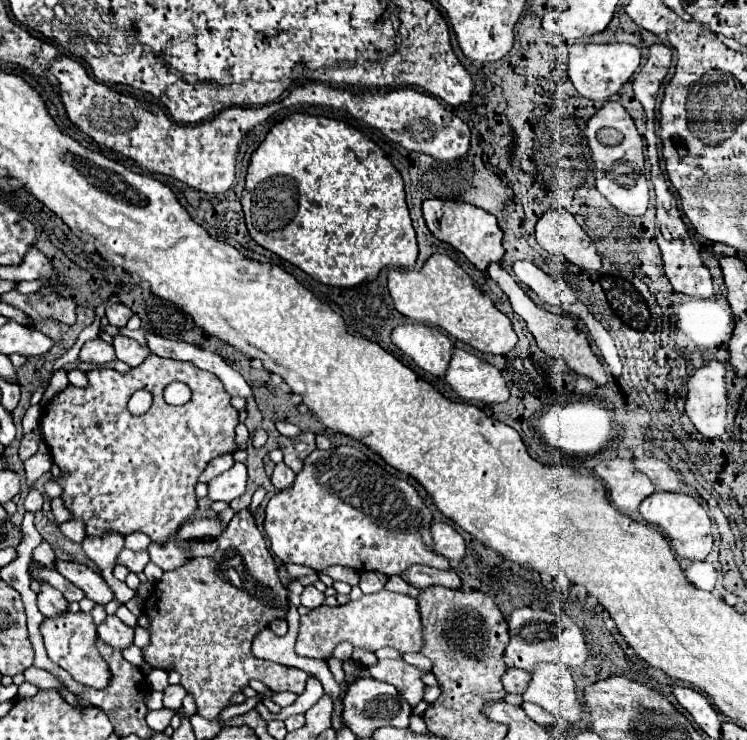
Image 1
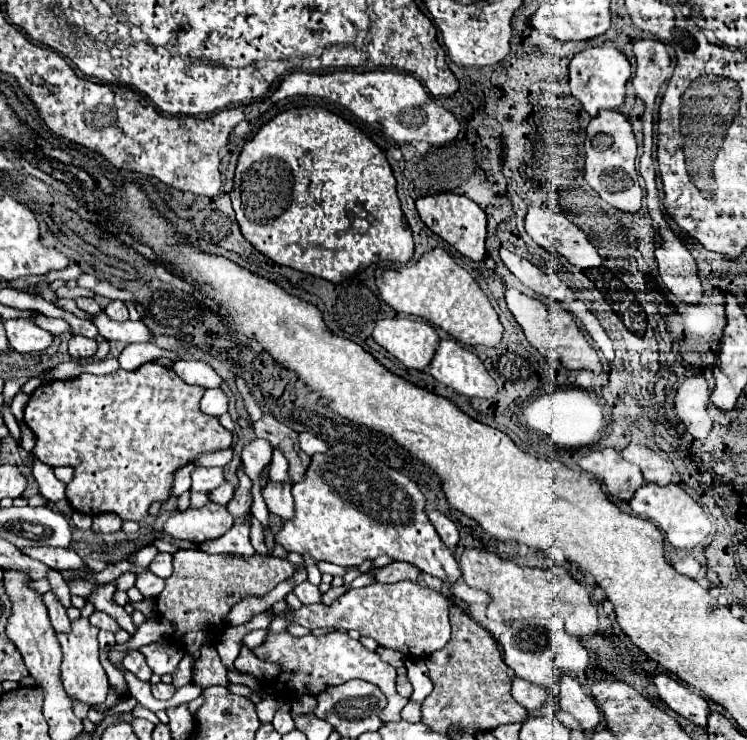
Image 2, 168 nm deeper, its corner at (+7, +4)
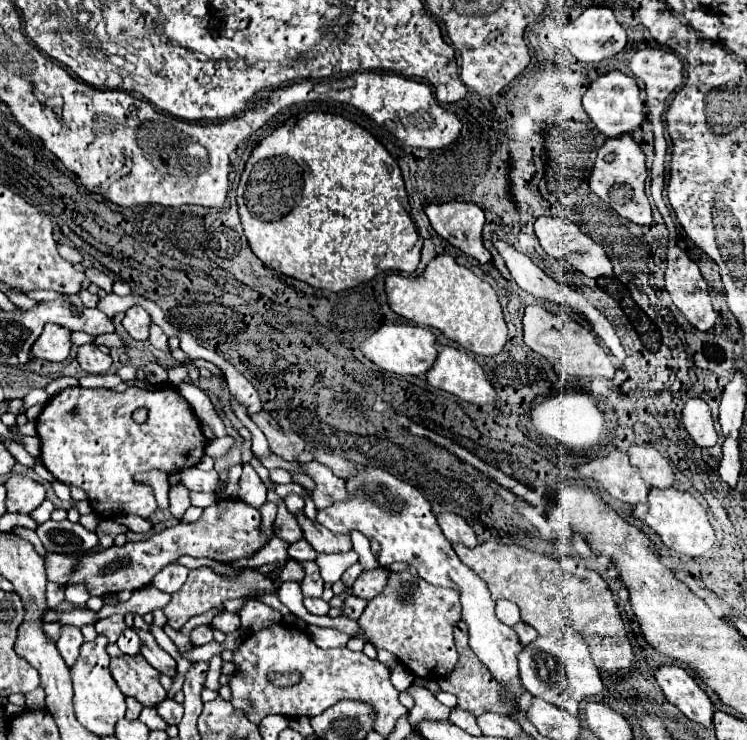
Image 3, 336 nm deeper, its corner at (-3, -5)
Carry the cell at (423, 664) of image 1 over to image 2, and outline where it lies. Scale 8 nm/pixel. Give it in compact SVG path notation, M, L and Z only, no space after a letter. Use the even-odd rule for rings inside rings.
M406 658L406 670L408 670L408 680L412 684L412 702L422 702L430 690L432 690L432 682L426 676L426 664L422 662L422 658Z

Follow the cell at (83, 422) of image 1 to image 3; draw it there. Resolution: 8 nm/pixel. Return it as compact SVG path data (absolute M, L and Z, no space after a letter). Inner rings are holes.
M162 385L158 391L144 391L138 387L128 387L122 393L116 393L112 389L84 389L84 387L70 387L62 393L54 395L40 417L36 419L38 437L42 441L42 463L44 467L62 483L76 485L88 493L90 505L96 515L114 519L116 515L134 513L144 519L148 519L156 509L156 499L152 493L152 487L140 485L134 481L136 473L160 469L166 473L182 471L188 467L194 467L202 455L206 437L202 435L200 423L194 417L192 407L182 399L182 395L172 385ZM140 407L148 409L148 421L138 425L132 419L132 413Z

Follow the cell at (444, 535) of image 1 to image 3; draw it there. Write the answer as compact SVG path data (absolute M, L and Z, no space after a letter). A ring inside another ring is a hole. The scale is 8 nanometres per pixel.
M440 513L438 515L438 525L442 527L444 535L452 541L452 543L462 543L466 547L476 547L476 533L474 529L466 523L464 517L456 515L456 513Z

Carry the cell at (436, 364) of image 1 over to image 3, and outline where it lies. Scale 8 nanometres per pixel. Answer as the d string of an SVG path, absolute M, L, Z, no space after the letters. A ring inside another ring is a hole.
M382 325L376 333L372 333L366 341L360 343L360 351L366 359L370 359L374 365L378 365L384 371L398 373L398 375L414 375L414 377L426 377L426 371L436 361L436 337L430 329L418 327L418 325Z

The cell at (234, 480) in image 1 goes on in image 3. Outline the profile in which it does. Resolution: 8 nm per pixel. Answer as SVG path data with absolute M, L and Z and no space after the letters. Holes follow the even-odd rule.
M198 467L184 469L182 471L182 483L190 491L208 491L208 493L212 493L218 487L218 473L216 471L204 473Z

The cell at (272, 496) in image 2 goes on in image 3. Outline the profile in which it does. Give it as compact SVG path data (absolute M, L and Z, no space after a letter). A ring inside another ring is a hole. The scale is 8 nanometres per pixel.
M296 515L306 541L318 551L318 553L346 553L352 549L350 537L340 537L340 533L328 533L318 523L312 523L306 515Z

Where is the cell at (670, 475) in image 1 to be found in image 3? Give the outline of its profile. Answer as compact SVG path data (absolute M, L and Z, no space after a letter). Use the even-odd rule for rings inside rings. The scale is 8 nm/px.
M634 445L628 449L628 457L632 465L636 465L642 473L642 479L652 487L670 487L674 481L674 473L666 461L654 447Z

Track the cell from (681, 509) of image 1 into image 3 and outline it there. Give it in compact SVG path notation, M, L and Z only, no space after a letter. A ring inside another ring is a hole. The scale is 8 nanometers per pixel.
M652 487L648 493L648 501L636 505L632 511L632 517L640 519L648 527L652 527L660 535L662 543L676 553L700 557L714 545L714 529L708 521L706 509L692 495L682 493L674 487L668 487L668 489Z

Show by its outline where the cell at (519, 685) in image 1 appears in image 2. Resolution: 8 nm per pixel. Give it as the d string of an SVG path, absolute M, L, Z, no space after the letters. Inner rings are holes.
M518 676L512 680L512 694L530 712L540 710L550 698L546 688L536 688L534 684L530 684L530 682L526 682L526 680L518 678Z

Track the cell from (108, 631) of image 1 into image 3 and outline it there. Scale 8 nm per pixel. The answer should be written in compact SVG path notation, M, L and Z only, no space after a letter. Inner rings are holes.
M112 615L112 617L100 619L94 627L96 627L96 631L98 631L100 635L104 635L104 637L108 639L108 643L116 643L118 635L126 629L124 615Z

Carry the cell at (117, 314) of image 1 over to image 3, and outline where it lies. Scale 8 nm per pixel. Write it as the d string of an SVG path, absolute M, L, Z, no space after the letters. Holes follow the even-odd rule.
M134 305L132 309L126 311L126 317L122 319L122 325L124 329L132 335L132 339L136 341L146 341L148 339L148 331L150 331L150 323L152 323L152 317L150 313L140 307L140 305Z

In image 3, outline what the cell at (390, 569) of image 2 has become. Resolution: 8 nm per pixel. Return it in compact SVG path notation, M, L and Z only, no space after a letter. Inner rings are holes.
M376 567L372 571L364 571L352 585L352 593L360 599L374 599L382 593L384 585L388 581L388 573L382 567Z

